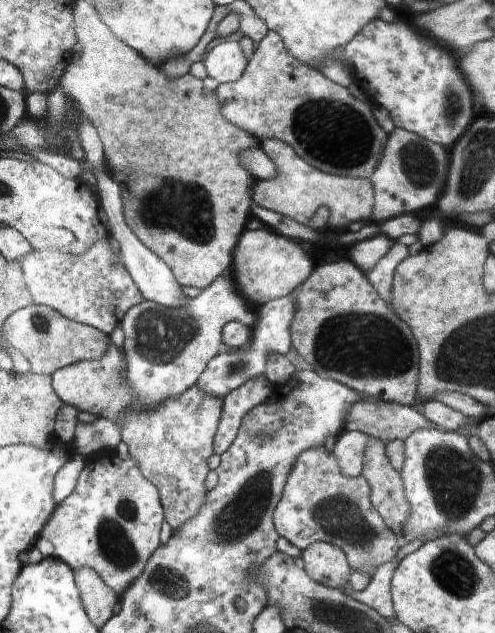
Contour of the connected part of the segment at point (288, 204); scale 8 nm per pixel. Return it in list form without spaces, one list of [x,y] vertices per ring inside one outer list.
[[[266,138],[261,146],[264,153],[267,153],[276,164],[279,176],[268,181],[258,180],[253,197],[256,205],[272,209],[302,225],[310,221],[310,217],[316,213],[318,207],[330,209],[328,225],[332,225],[332,229],[344,229],[348,227],[348,223],[354,221],[370,221],[369,217],[373,213],[373,205],[376,201],[376,197],[372,197],[373,183],[370,183],[370,178],[324,173],[298,157],[293,147],[281,139]]]

